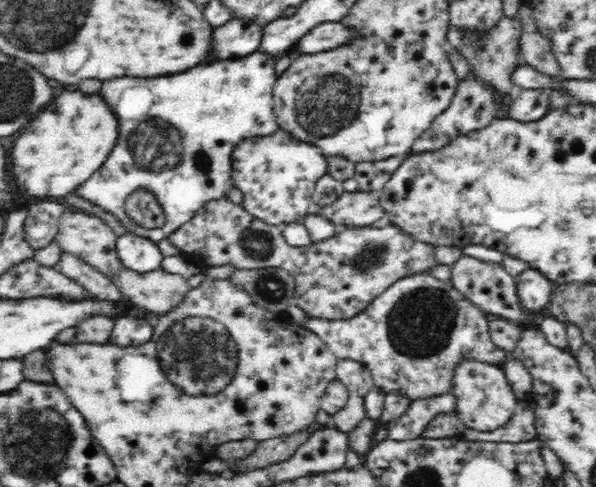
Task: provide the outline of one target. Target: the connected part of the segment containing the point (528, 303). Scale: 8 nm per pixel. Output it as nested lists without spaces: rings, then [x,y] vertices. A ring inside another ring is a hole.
[[[529,268],[515,277],[515,283],[522,306],[536,315],[551,300],[556,285],[541,271]]]

